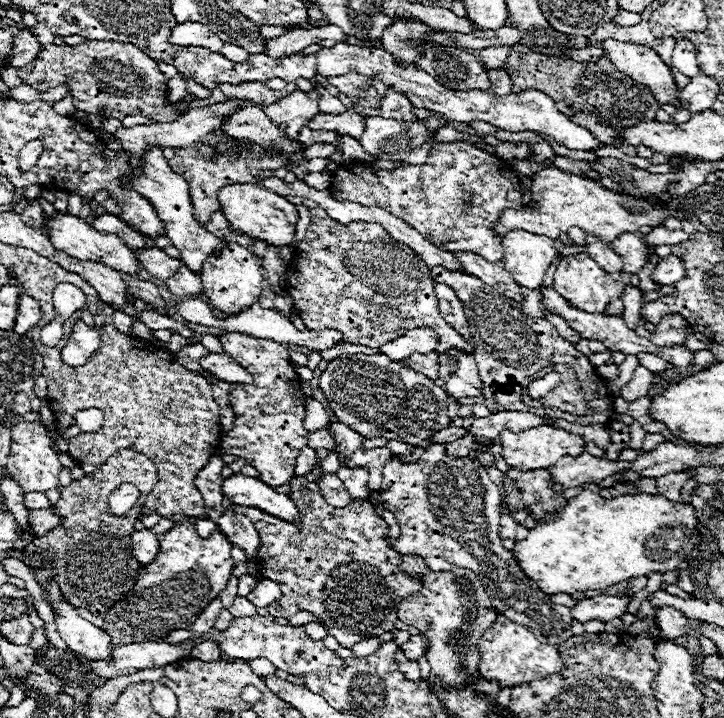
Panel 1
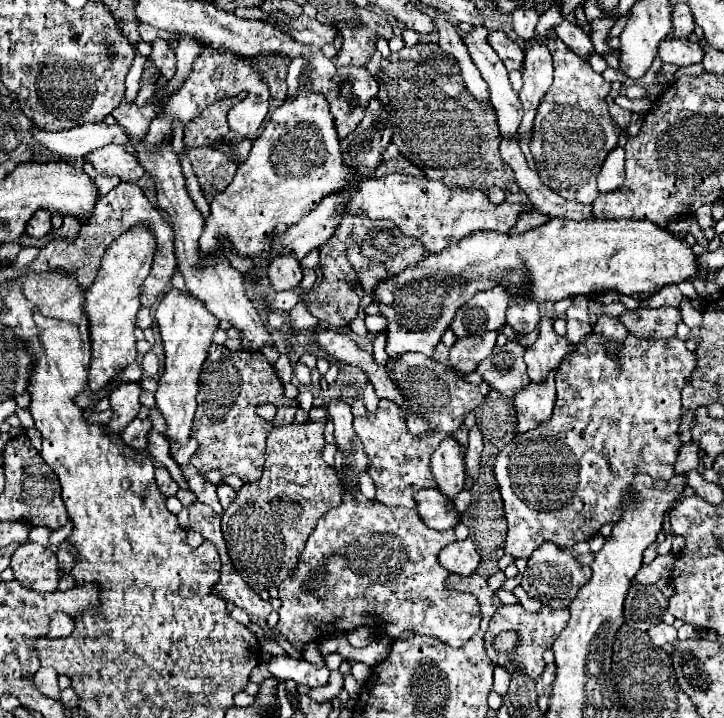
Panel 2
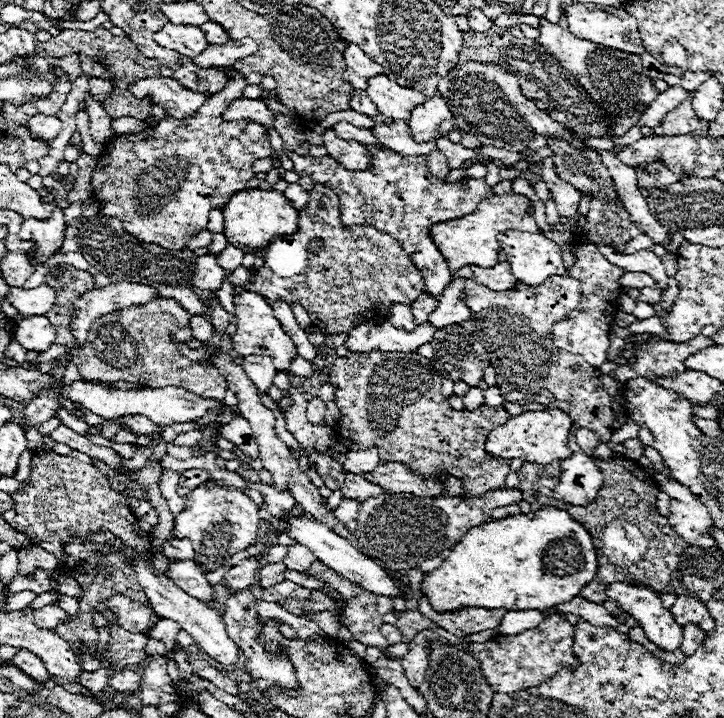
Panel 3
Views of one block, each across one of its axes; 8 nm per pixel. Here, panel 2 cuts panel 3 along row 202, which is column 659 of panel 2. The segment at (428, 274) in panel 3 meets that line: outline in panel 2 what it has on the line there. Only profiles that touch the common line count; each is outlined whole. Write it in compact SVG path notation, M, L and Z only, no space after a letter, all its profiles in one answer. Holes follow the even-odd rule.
M596 334L592 338L588 338L582 346L576 346L560 364L560 372L556 372L558 396L556 396L556 406L554 406L552 418L546 420L544 424L540 424L540 428L534 428L534 430L524 432L524 434L516 434L502 448L502 452L496 456L494 476L496 476L496 484L500 490L500 496L502 496L502 502L506 508L506 520L508 520L508 538L504 542L506 554L512 554L514 558L530 558L532 552L544 542L554 542L560 550L570 550L574 544L596 536L600 526L620 520L620 500L624 500L624 488L628 488L628 484L632 482L632 476L636 472L648 472L656 480L668 480L674 476L676 456L678 456L678 450L682 446L680 432L678 432L682 416L684 416L682 404L680 404L680 394L682 394L682 388L688 382L694 366L696 366L696 354L690 352L680 338L638 340L638 338L630 336L624 342L624 348L620 350L620 366L616 366L614 360L608 356L608 352L604 352L604 340L600 340Z

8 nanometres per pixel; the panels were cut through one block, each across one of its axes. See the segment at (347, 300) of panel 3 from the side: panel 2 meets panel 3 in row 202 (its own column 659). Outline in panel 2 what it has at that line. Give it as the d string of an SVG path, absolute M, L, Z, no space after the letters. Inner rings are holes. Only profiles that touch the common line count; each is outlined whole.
M636 308L618 316L618 320L638 338L670 338L676 336L676 324L682 320L678 308Z

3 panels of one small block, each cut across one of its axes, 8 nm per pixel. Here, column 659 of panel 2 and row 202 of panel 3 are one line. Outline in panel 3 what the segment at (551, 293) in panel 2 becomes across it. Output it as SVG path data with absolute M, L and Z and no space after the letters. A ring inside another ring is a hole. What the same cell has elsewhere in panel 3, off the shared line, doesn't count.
M240 190L228 198L222 208L224 214L224 234L234 246L266 248L272 238L296 234L298 230L298 210L288 202L282 192L276 190Z

